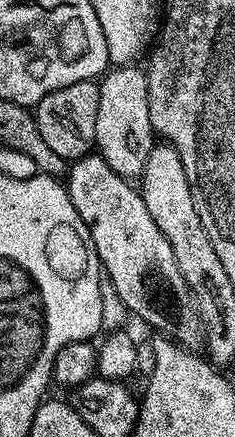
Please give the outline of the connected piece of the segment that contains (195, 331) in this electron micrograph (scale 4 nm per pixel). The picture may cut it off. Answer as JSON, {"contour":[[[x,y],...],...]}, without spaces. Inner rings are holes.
{"contour":[[[89,153],[75,160],[67,168],[66,186],[70,201],[74,209],[78,209],[78,217],[82,217],[88,235],[92,238],[92,248],[100,258],[103,274],[108,275],[113,282],[114,289],[127,310],[133,316],[136,314],[138,318],[145,319],[156,333],[179,343],[181,347],[199,348],[204,341],[204,326],[200,324],[200,315],[196,312],[193,288],[186,285],[178,269],[178,261],[174,261],[170,241],[166,241],[158,225],[154,225],[154,217],[150,217],[150,209],[146,209],[139,190],[129,180],[114,173],[114,169],[106,165],[99,153]]]}

